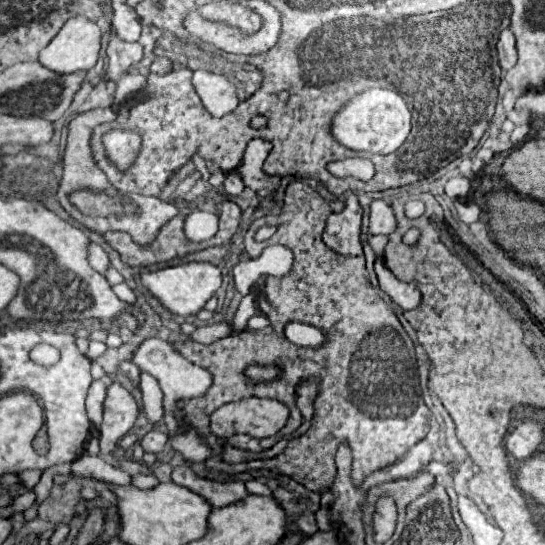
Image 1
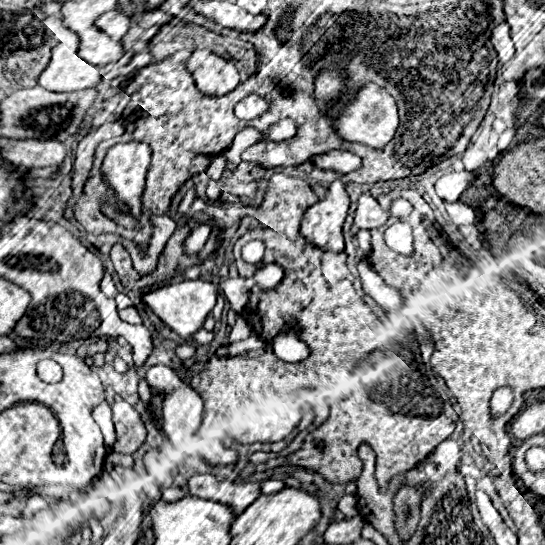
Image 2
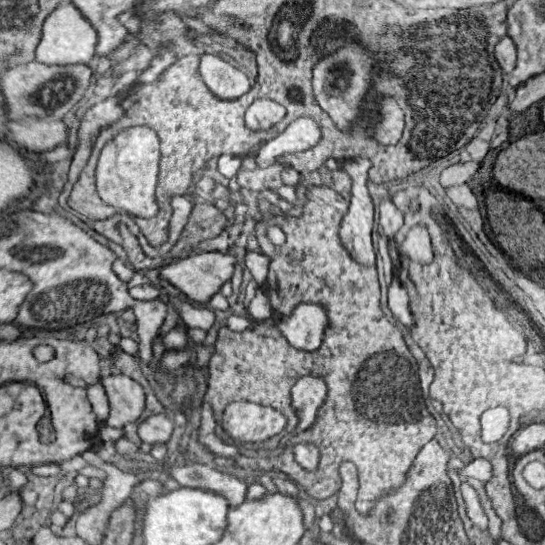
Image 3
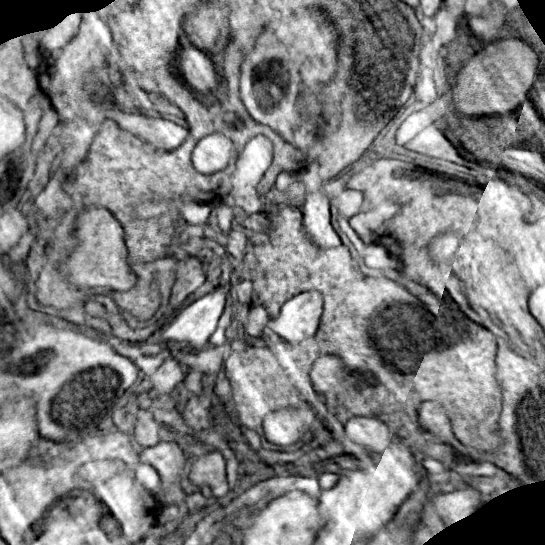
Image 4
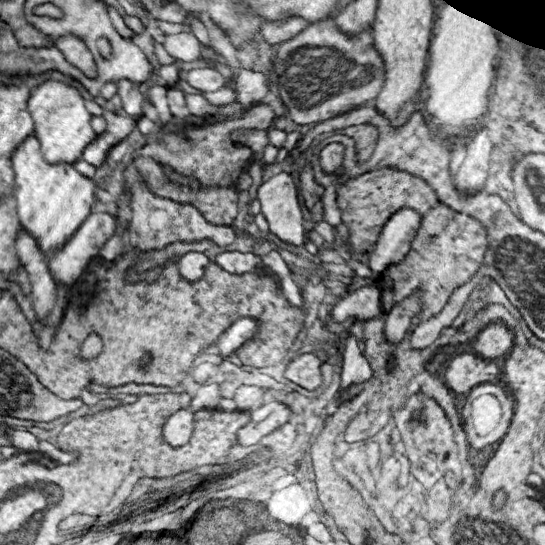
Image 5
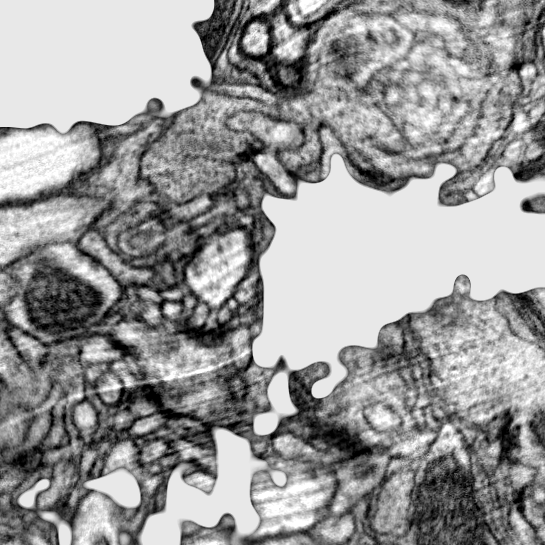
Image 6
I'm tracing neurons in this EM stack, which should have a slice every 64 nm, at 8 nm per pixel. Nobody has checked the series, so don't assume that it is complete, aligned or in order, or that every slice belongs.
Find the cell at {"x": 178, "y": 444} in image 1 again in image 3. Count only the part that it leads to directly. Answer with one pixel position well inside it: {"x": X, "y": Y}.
{"x": 207, "y": 435}

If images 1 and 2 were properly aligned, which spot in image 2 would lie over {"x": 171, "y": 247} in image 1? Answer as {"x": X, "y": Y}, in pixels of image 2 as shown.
{"x": 166, "y": 265}

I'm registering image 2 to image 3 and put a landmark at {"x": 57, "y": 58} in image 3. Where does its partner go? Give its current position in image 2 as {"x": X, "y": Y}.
{"x": 68, "y": 82}

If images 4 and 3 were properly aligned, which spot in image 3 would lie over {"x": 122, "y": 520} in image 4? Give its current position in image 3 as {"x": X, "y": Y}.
{"x": 58, "y": 430}

